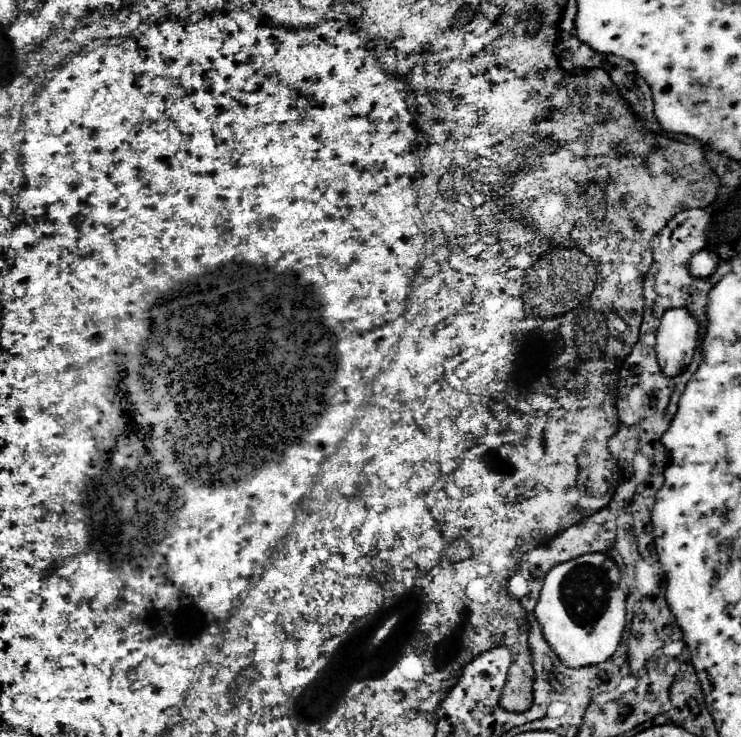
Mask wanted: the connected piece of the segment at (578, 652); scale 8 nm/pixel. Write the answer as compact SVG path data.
M584 554L580 558L554 566L546 574L538 604L534 608L534 616L542 626L546 642L550 644L552 652L560 658L562 664L570 668L602 664L616 652L626 624L626 594L618 586L618 580L620 580L620 570L616 568L614 560L606 554Z

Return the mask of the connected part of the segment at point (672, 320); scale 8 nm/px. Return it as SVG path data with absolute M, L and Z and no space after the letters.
M670 308L656 330L658 364L666 376L682 374L698 342L698 320L686 308Z

